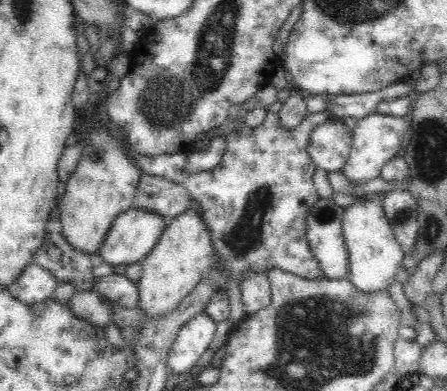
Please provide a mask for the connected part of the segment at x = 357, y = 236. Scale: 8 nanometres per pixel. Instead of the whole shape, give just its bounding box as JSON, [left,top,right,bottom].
[342,198,405,293]

